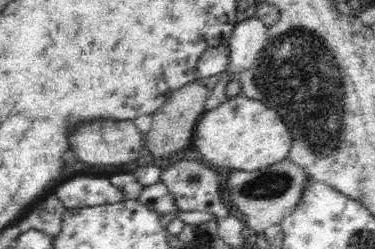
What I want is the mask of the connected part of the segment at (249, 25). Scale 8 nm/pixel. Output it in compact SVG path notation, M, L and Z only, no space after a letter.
M254 16L238 22L227 40L229 57L225 72L234 75L235 79L254 64L269 38L268 28L259 18Z

